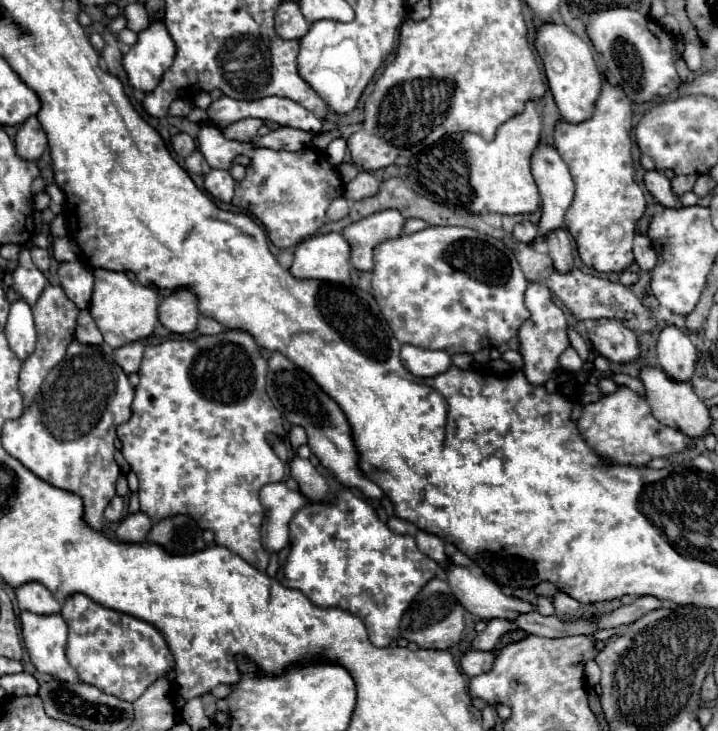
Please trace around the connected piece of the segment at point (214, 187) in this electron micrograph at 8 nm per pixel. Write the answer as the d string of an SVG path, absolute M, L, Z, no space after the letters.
M212 169L206 177L204 177L204 187L206 191L224 201L224 203L230 203L232 201L232 195L234 195L234 179L230 175L230 171L222 171L222 169Z

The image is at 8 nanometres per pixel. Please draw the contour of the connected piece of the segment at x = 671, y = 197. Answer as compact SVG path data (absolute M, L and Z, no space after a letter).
M646 171L644 173L644 185L650 191L650 195L664 207L676 207L678 205L678 197L672 193L670 181L664 177L662 171Z

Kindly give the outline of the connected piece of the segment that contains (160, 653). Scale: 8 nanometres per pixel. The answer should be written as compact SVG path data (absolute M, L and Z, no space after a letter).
M82 593L70 595L64 601L60 615L68 625L66 657L70 665L76 669L82 683L94 685L108 695L132 703L158 677L170 673L174 667L174 657L164 635L142 619L106 609Z

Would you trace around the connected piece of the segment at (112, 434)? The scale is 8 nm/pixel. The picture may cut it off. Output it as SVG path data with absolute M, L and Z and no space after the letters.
M74 341L68 347L64 361L46 375L38 399L24 411L20 419L4 423L2 445L12 457L16 457L24 467L28 467L40 479L80 495L86 507L84 513L86 521L94 529L102 529L102 515L108 501L116 495L116 479L120 473L120 467L114 461L116 429L120 423L126 423L130 419L132 397L134 389L128 381L128 375L120 369L120 365L116 365L114 355L108 349L94 345L80 345L78 341Z

